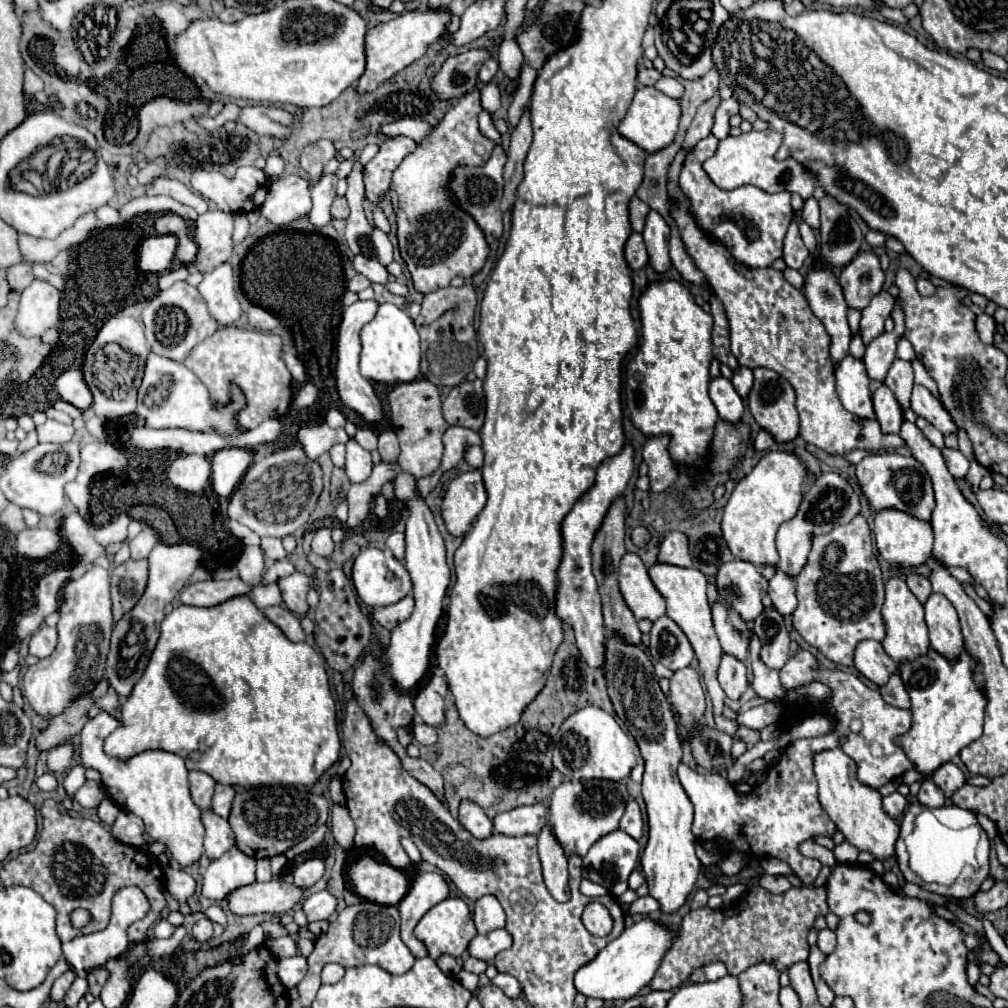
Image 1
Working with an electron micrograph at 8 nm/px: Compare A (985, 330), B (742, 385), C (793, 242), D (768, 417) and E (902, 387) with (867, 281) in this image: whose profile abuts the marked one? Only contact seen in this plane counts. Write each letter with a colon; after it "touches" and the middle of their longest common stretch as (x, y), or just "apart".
A: apart
B: apart
C: apart
D: apart
E: apart

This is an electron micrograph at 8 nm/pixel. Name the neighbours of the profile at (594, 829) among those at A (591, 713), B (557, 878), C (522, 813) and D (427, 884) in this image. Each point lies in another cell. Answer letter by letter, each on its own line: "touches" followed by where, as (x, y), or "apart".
A: touches (595, 778)
B: touches (557, 842)
C: touches (547, 816)
D: apart

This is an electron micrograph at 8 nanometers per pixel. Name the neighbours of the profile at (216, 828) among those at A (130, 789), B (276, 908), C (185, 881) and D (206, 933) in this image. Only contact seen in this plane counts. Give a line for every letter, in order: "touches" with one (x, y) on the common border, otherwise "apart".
A: touches (204, 833)
B: apart
C: apart
D: apart

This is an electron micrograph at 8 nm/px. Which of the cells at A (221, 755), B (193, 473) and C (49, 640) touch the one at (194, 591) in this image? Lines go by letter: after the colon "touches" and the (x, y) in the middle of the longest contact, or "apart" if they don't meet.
A: touches (213, 606)
B: apart
C: apart

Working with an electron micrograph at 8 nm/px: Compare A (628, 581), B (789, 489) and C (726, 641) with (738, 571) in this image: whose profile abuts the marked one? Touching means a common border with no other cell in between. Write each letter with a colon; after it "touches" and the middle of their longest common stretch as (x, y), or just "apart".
A: apart
B: touches (748, 562)
C: touches (734, 611)

